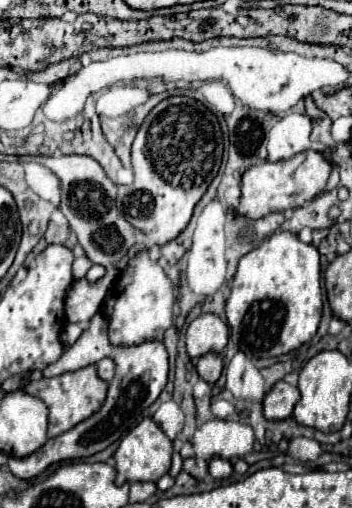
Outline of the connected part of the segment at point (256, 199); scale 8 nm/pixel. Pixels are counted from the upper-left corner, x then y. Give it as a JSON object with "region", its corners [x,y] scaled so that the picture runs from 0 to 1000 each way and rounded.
{"region":[[[861,297],[827,313],[781,317],[781,321],[747,317],[736,329],[713,329],[707,337],[690,341],[690,356],[685,356],[690,384],[673,415],[713,431],[736,431],[770,415],[855,407],[861,400],[895,392],[923,372],[940,337],[946,337],[940,317],[906,297]]]}

